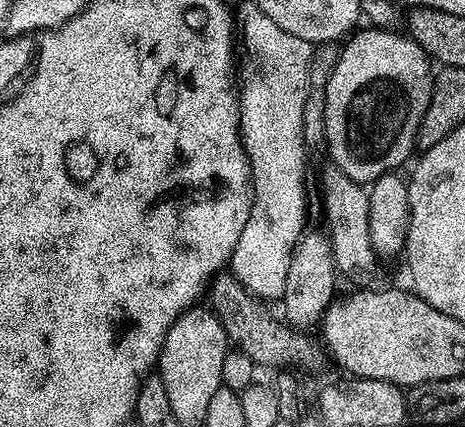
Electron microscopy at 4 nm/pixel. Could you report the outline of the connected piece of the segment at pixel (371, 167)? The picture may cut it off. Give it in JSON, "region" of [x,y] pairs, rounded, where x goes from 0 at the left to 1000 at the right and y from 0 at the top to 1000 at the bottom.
{"region":[[[791,61],[787,66],[789,73],[781,70],[766,70],[735,103],[729,122],[729,141],[725,143],[725,152],[716,152],[712,176],[703,183],[703,204],[690,215],[690,232],[695,232],[695,307],[703,314],[703,344],[712,351],[712,365],[708,365],[710,379],[723,382],[759,424],[796,433],[804,429],[811,415],[858,396],[858,389],[882,368],[884,351],[895,351],[901,323],[901,295],[914,274],[914,255],[927,234],[927,199],[931,192],[931,164],[927,166],[927,155],[931,155],[931,148],[918,122],[905,115],[905,105],[892,98],[882,80],[869,77],[869,82],[856,82],[860,77],[856,70],[800,61]]]}

